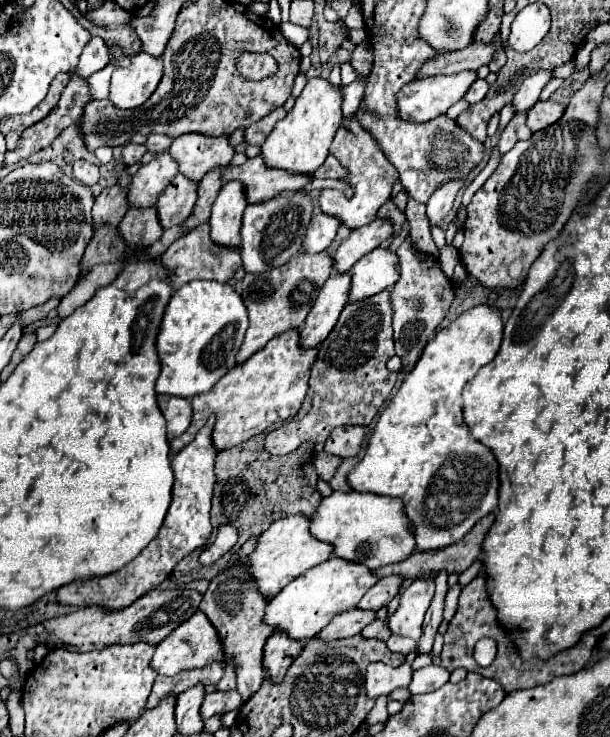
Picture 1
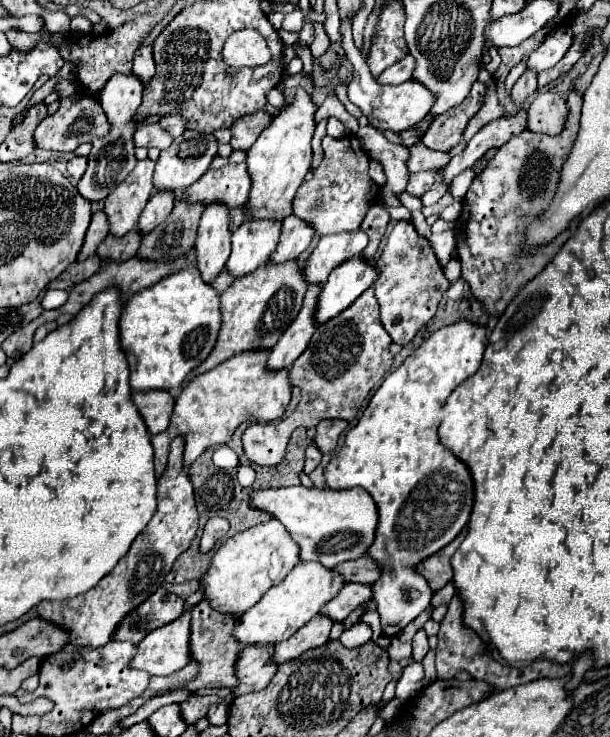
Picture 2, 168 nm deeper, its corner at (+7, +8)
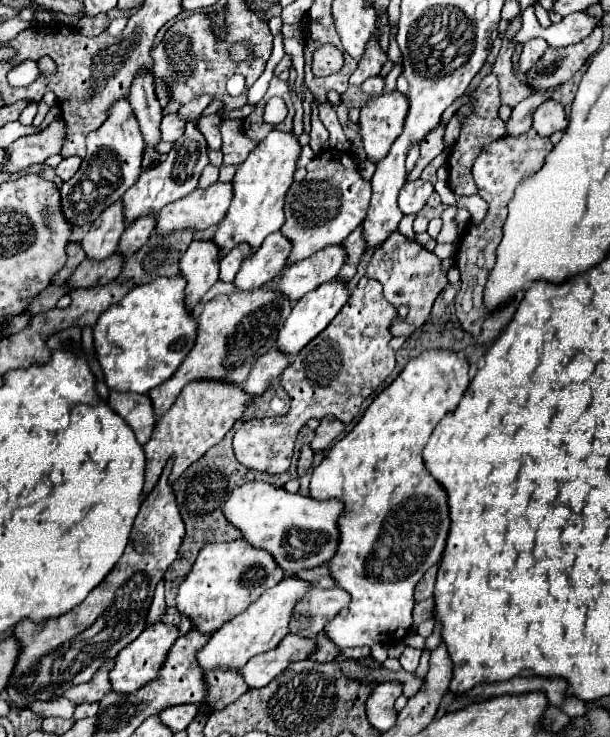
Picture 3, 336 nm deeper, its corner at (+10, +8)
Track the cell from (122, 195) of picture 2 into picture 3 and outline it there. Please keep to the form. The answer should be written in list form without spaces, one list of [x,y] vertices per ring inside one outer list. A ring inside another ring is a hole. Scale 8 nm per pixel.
[[[116,201],[102,213],[102,217],[98,217],[98,221],[94,221],[90,231],[82,239],[80,245],[86,257],[90,261],[104,261],[106,257],[110,257],[116,251],[118,239],[124,229],[126,223],[122,221],[122,203]]]

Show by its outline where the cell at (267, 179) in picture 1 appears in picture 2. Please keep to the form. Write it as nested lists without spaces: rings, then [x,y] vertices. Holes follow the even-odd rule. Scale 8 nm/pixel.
[[[229,163],[221,169],[207,169],[201,181],[177,193],[177,201],[179,199],[187,199],[189,203],[223,201],[229,207],[241,207],[249,199],[249,189],[251,189],[251,177],[247,173],[247,165]]]

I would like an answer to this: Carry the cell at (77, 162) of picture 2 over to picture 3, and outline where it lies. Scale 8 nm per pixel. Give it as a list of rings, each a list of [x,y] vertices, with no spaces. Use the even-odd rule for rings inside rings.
[[[68,157],[68,159],[62,159],[62,163],[54,169],[56,175],[62,179],[62,181],[68,181],[80,167],[80,157]]]

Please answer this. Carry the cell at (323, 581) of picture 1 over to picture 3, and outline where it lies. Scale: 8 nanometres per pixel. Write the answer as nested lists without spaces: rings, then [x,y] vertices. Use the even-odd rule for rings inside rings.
[[[288,577],[280,581],[274,589],[266,591],[262,597],[258,597],[254,603],[248,605],[242,613],[238,613],[234,619],[226,621],[214,635],[210,635],[208,643],[196,651],[196,661],[202,667],[202,671],[214,671],[214,669],[242,669],[254,655],[274,649],[286,635],[288,635],[288,623],[290,613],[302,597],[310,589],[308,585],[302,585],[296,577]]]

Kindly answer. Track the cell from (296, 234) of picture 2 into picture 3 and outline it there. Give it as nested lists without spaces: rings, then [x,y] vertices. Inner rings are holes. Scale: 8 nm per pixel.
[[[280,231],[272,233],[264,241],[262,249],[258,249],[256,255],[248,257],[242,263],[236,279],[232,281],[234,287],[242,291],[264,287],[282,273],[288,255],[290,255],[290,241],[286,241],[286,237],[282,237]]]

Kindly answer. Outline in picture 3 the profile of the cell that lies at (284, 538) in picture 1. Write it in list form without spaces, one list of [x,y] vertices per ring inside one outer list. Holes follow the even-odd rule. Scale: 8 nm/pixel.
[[[238,539],[232,543],[210,543],[198,553],[192,571],[180,583],[176,609],[192,621],[194,629],[204,635],[212,635],[222,623],[236,617],[236,613],[244,611],[252,601],[256,601],[264,591],[276,587],[282,579],[284,573],[278,569],[270,553],[250,549],[246,541]]]

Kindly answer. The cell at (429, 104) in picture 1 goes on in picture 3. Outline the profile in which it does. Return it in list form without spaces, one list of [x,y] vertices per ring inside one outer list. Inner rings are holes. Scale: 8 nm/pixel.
[[[394,91],[390,95],[378,95],[360,111],[362,145],[368,161],[380,163],[390,151],[392,143],[400,137],[404,129],[404,119],[408,113],[408,99]]]

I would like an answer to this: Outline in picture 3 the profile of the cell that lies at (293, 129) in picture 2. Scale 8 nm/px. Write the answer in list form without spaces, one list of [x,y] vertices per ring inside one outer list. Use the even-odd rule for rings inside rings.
[[[274,129],[262,143],[256,145],[250,157],[238,167],[232,179],[234,195],[232,195],[228,213],[218,223],[218,229],[212,239],[220,249],[218,259],[224,259],[226,253],[230,253],[240,243],[248,243],[252,247],[252,253],[256,253],[262,241],[284,225],[282,205],[284,205],[286,191],[294,181],[292,175],[296,171],[298,155],[300,155],[298,139],[292,133],[282,133]]]

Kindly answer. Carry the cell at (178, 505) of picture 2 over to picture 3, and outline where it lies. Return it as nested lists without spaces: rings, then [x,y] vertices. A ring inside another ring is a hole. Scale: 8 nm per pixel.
[[[168,461],[158,485],[142,501],[130,533],[130,545],[126,547],[122,561],[114,567],[114,573],[110,573],[110,577],[106,577],[106,581],[102,581],[102,585],[98,585],[98,589],[94,589],[94,593],[90,593],[74,613],[58,617],[58,621],[44,621],[42,625],[30,625],[30,621],[24,621],[14,627],[12,637],[18,641],[20,653],[6,685],[14,707],[28,709],[34,701],[52,701],[68,687],[88,683],[108,659],[114,659],[120,649],[132,643],[146,629],[146,615],[154,597],[154,587],[176,559],[186,535],[168,483],[170,469],[172,465]],[[98,617],[110,617],[110,621],[94,631]]]

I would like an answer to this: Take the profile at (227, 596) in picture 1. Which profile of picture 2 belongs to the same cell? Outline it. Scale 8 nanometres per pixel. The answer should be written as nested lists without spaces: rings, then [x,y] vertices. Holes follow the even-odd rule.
[[[209,599],[199,601],[191,609],[191,653],[193,659],[201,663],[201,671],[195,681],[189,685],[181,685],[185,689],[197,691],[201,687],[235,687],[239,683],[235,665],[237,657],[241,653],[241,643],[233,637],[233,629],[237,623],[237,617],[233,613],[221,613],[209,605]]]

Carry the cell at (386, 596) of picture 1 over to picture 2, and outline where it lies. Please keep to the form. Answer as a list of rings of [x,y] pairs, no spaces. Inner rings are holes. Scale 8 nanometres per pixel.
[[[347,583],[325,609],[321,609],[323,615],[329,615],[333,621],[343,621],[351,611],[355,611],[359,605],[367,603],[373,597],[371,585],[363,583]]]

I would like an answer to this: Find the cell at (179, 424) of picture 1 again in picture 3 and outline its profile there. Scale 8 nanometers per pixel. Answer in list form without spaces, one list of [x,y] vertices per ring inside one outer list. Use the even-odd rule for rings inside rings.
[[[110,391],[108,405],[114,413],[118,413],[132,427],[136,441],[140,445],[144,445],[156,423],[156,415],[152,411],[152,403],[150,403],[148,395]]]

